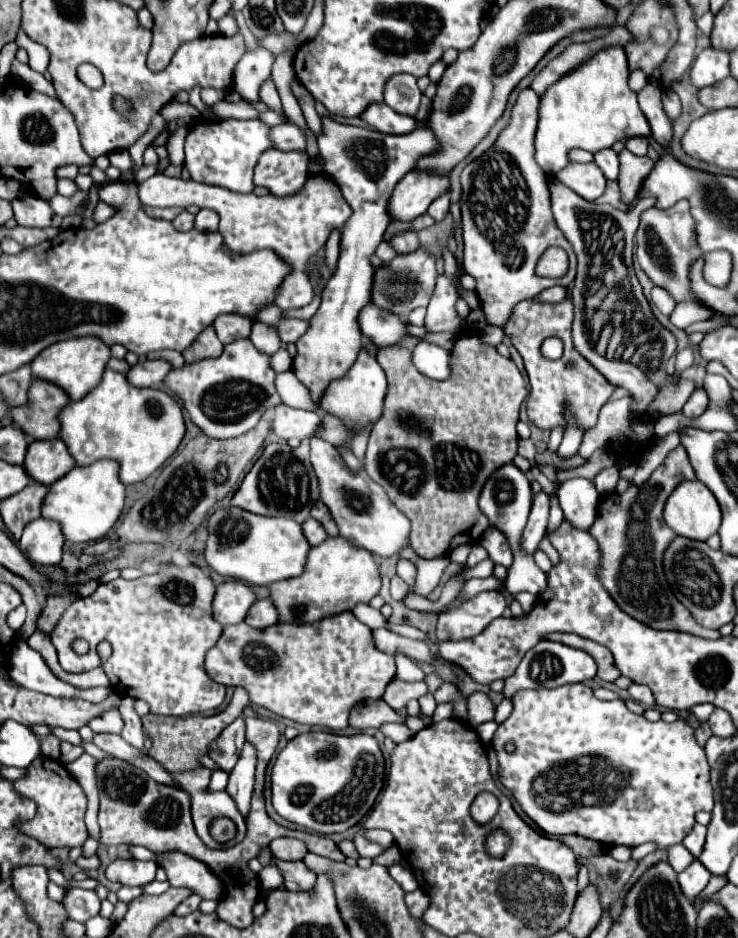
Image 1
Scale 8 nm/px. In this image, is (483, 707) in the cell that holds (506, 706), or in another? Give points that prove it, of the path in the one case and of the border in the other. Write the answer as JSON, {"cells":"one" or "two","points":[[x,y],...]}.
{"cells":"two","points":[[494,721],[496,705]]}

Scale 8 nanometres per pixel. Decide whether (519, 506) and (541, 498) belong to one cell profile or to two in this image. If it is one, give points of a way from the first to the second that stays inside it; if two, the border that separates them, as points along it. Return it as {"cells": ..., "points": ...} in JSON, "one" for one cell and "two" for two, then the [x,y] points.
{"cells":"two","points":[[520,551],[520,537],[523,533],[523,530],[525,529],[531,511],[534,495]]}

